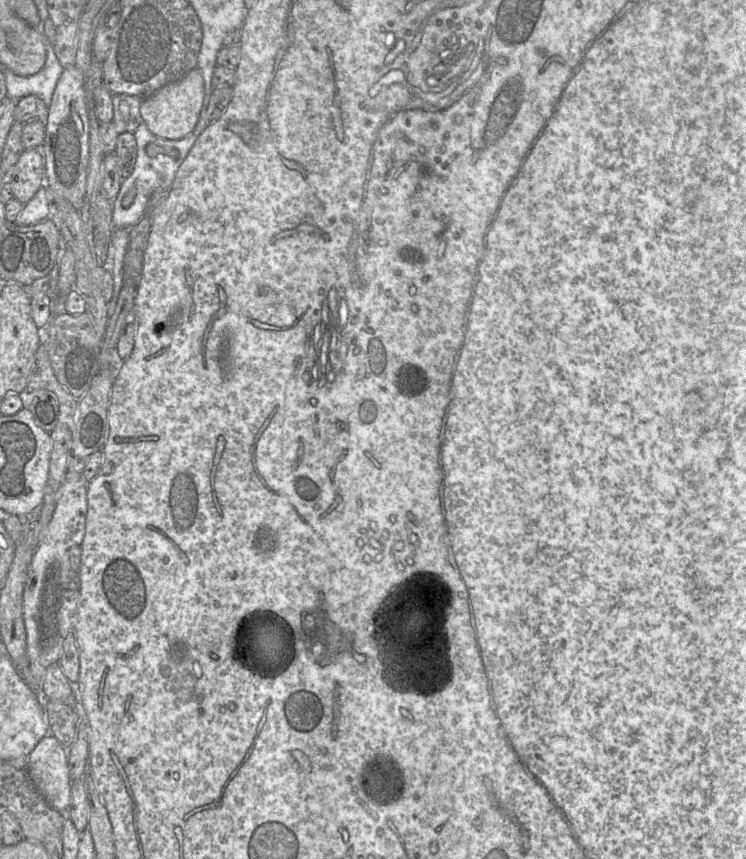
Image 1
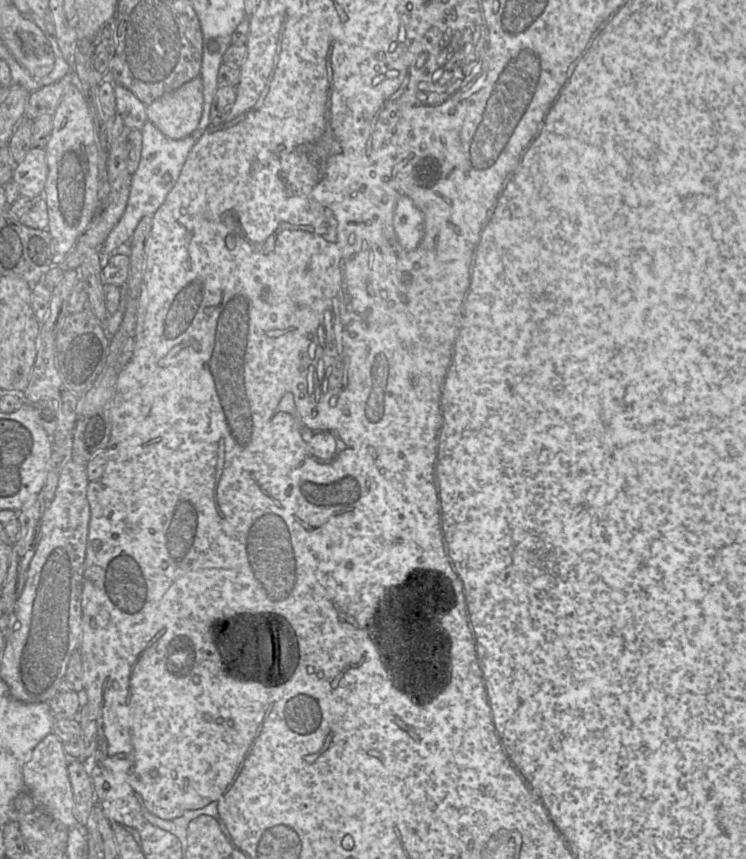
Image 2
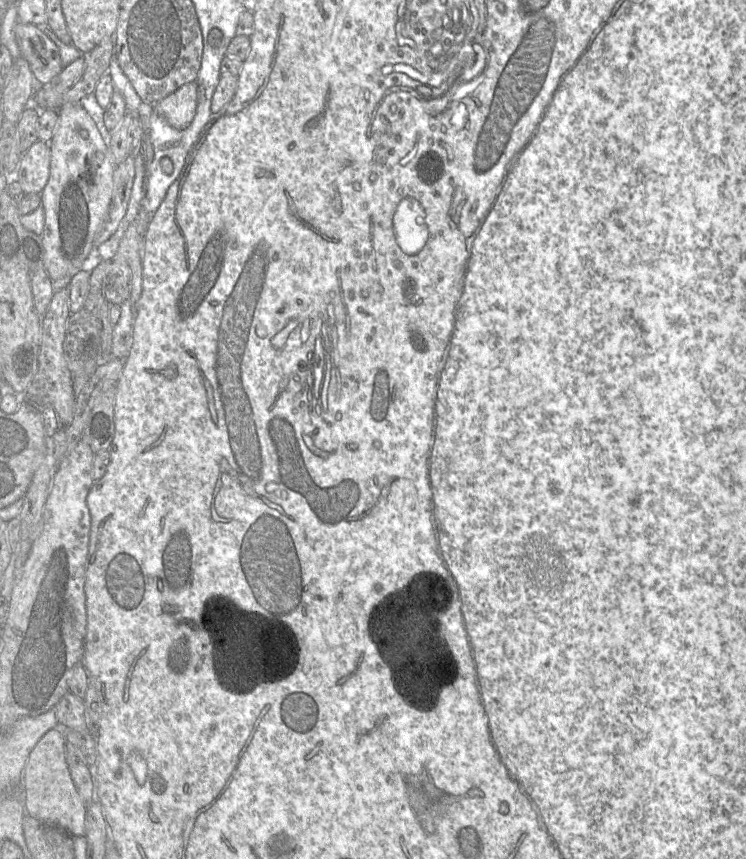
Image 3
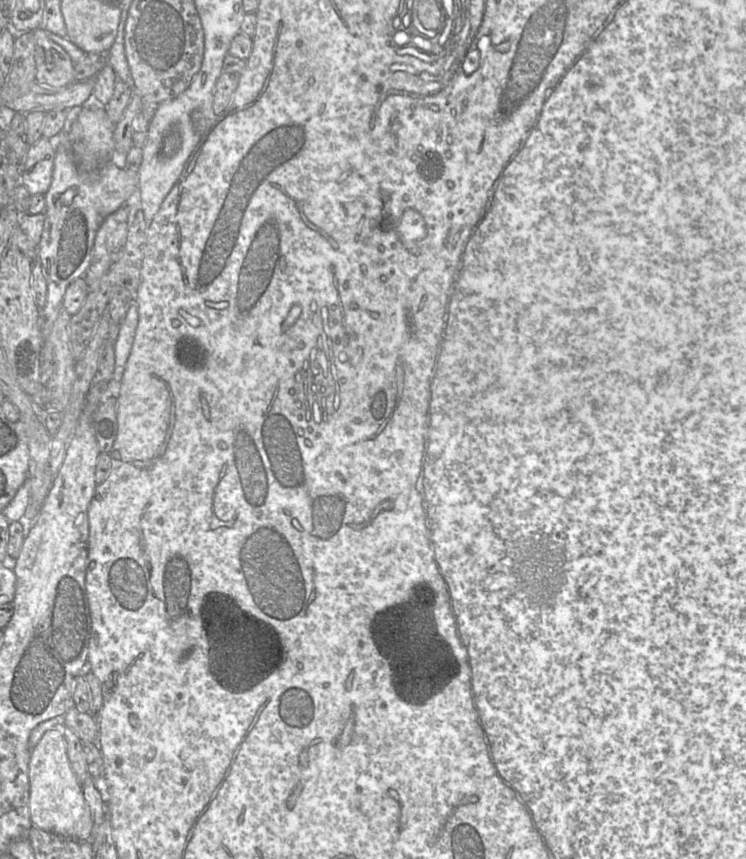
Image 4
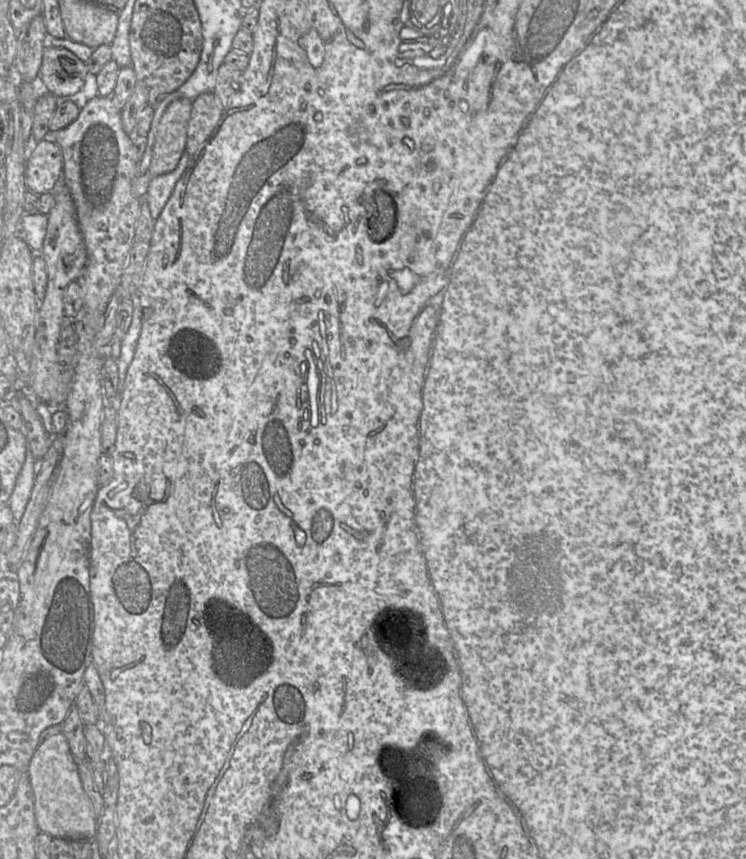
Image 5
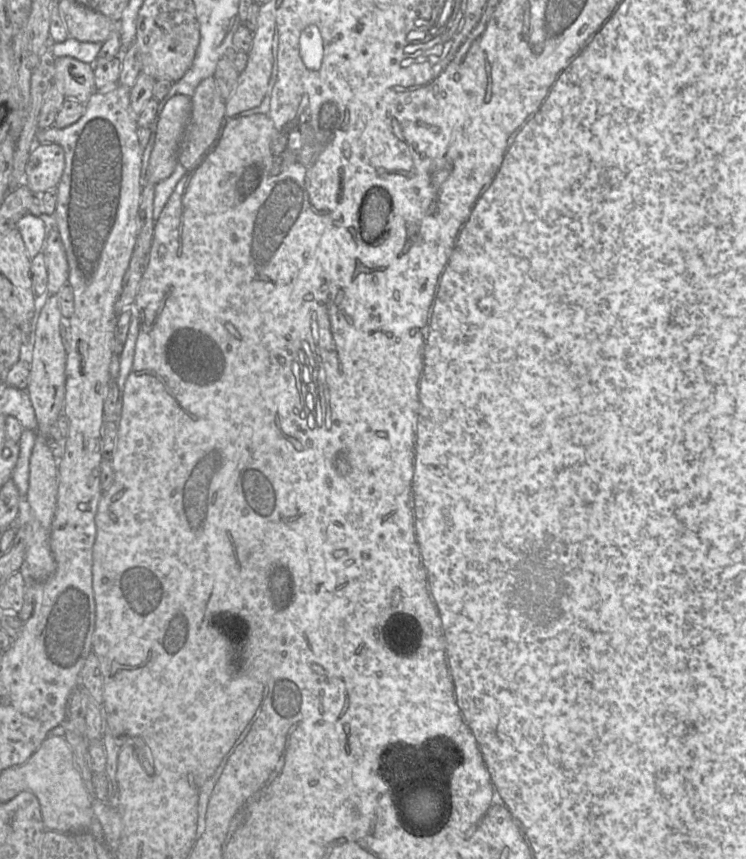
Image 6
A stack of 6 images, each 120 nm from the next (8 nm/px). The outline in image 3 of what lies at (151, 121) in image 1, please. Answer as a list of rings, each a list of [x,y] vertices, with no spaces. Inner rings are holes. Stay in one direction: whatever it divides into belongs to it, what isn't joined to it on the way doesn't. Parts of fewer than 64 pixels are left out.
[[[187,83],[156,103],[154,111],[161,115],[173,128],[184,130],[191,125],[195,118],[197,100],[197,83]]]

